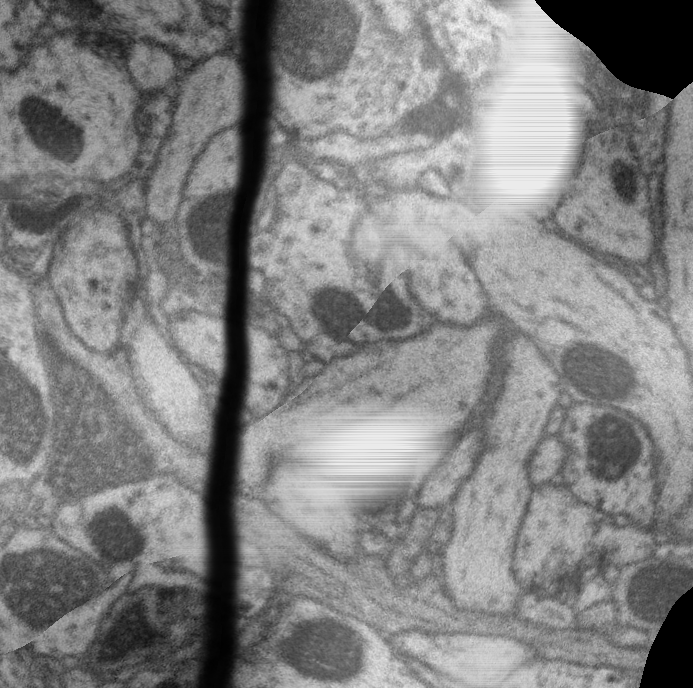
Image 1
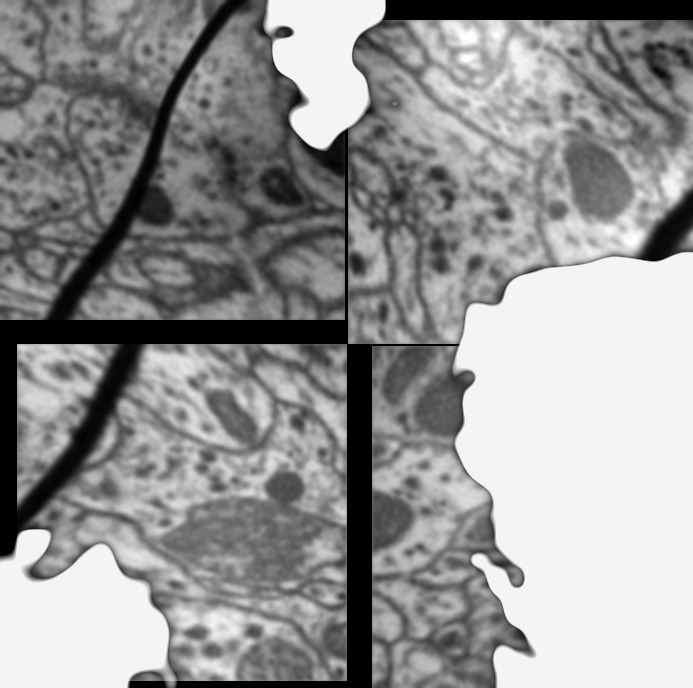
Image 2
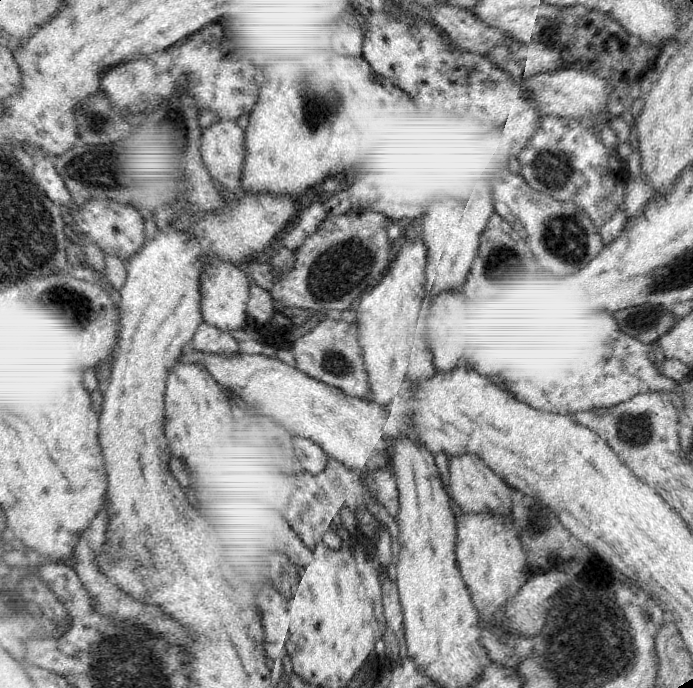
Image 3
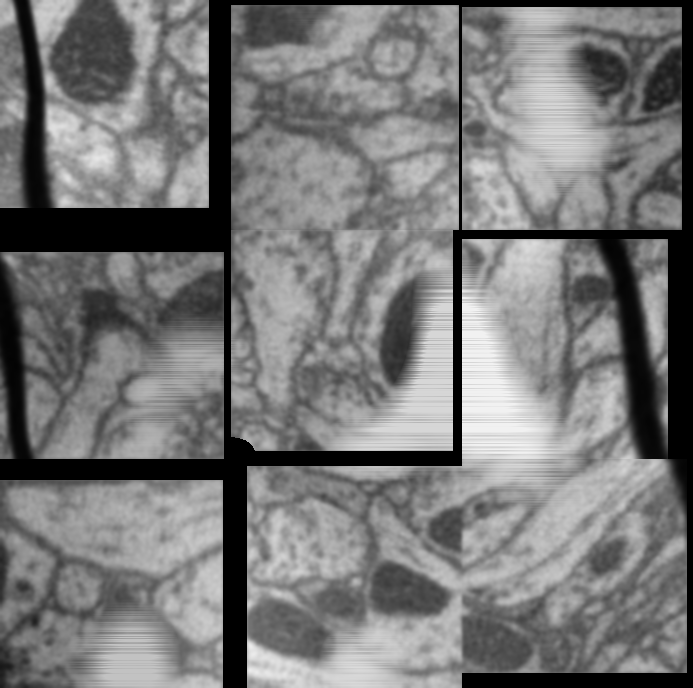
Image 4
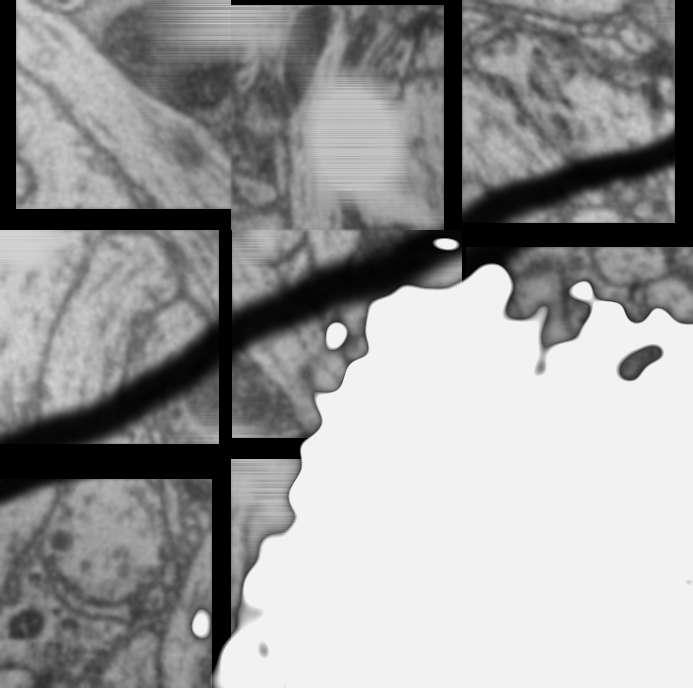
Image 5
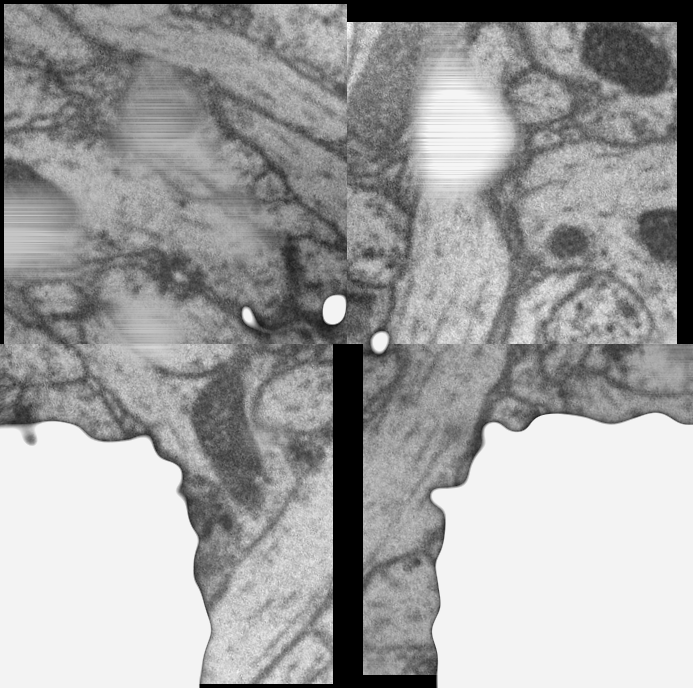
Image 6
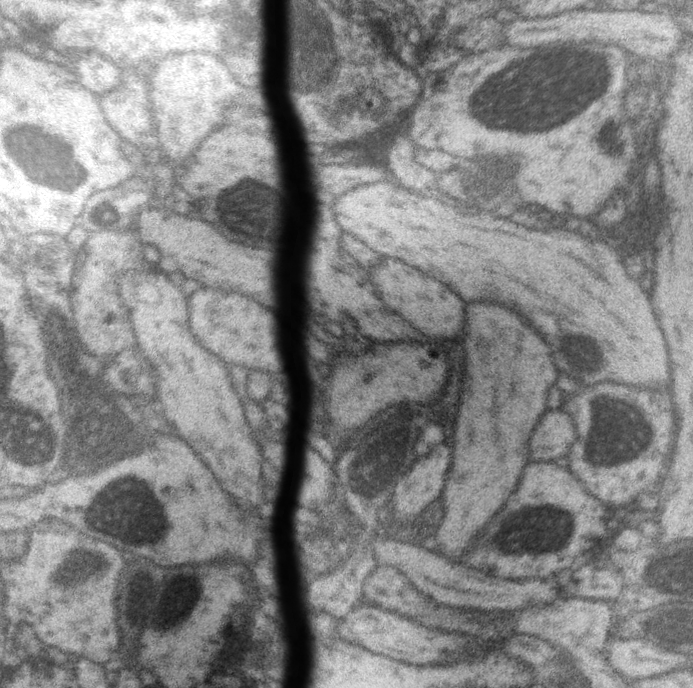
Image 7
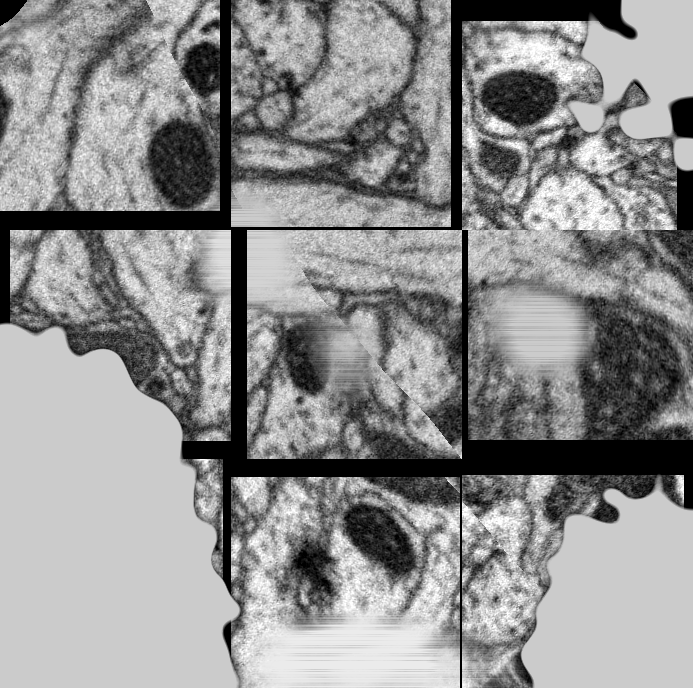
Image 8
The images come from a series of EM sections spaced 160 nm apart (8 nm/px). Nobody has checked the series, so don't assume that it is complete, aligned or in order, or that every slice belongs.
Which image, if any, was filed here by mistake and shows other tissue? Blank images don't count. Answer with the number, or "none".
2

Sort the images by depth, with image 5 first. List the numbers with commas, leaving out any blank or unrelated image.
5, 3, 4, 7, 1, 8, 6

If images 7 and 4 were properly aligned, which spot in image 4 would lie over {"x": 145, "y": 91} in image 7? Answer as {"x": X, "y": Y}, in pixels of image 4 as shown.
{"x": 349, "y": 107}

